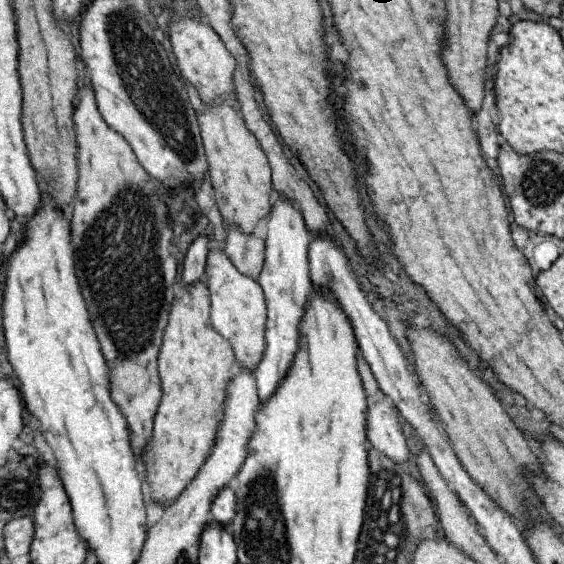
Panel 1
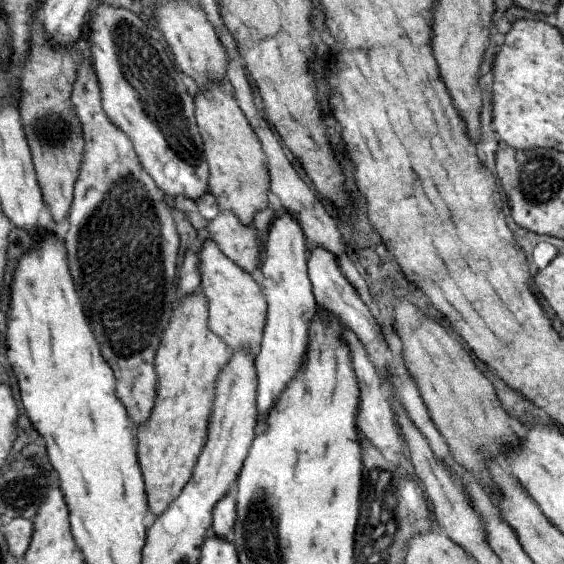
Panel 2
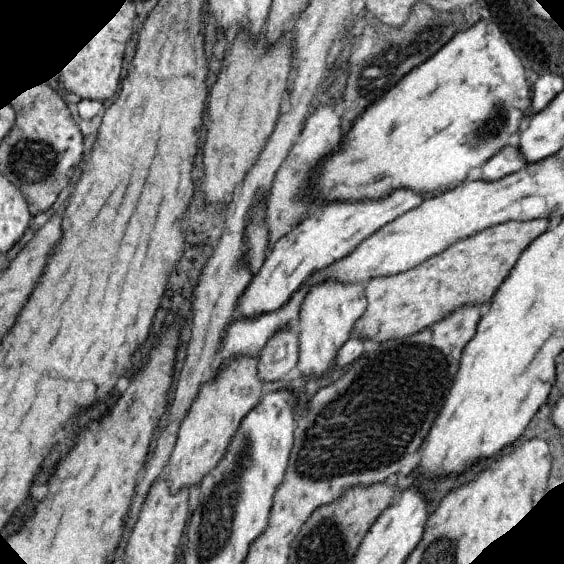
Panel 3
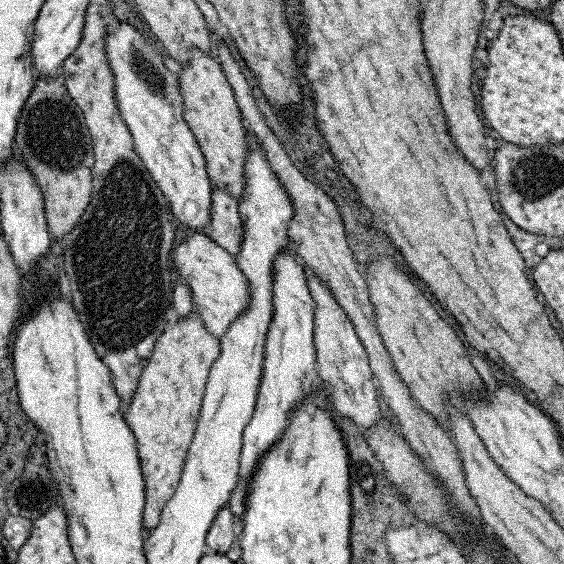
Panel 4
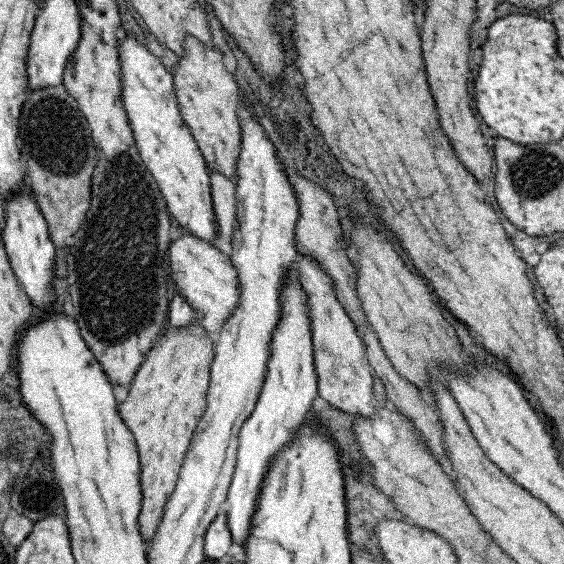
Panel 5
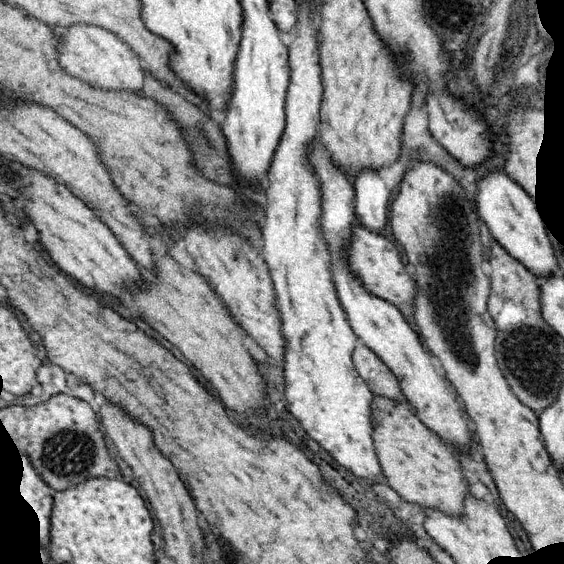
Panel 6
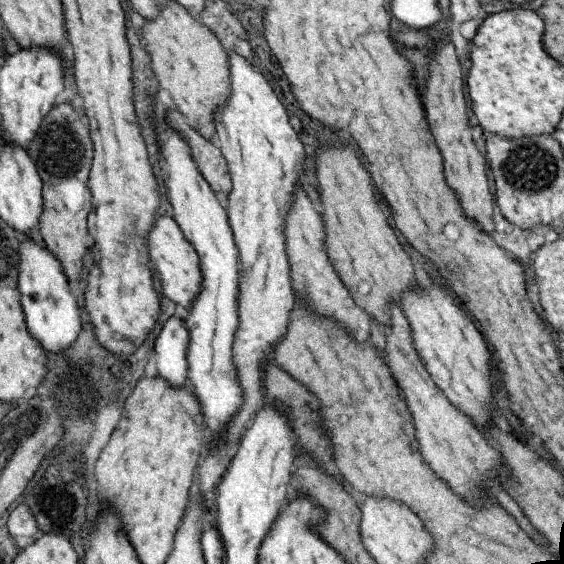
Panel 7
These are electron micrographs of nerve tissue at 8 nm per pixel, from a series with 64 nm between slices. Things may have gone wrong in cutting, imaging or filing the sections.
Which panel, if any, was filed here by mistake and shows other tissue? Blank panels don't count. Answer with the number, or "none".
none

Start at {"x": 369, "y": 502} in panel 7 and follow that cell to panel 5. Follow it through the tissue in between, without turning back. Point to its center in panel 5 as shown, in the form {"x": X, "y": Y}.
{"x": 421, "y": 558}

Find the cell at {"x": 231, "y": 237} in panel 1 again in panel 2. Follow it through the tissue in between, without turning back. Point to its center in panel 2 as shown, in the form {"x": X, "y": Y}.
{"x": 239, "y": 243}

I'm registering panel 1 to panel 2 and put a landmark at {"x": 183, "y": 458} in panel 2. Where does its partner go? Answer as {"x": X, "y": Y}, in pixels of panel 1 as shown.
{"x": 183, "y": 458}

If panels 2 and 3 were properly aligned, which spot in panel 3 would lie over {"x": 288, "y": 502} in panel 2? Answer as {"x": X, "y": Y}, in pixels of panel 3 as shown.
{"x": 442, "y": 131}

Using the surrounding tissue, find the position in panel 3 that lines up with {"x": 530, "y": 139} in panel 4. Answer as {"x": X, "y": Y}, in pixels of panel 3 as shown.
{"x": 10, "y": 192}

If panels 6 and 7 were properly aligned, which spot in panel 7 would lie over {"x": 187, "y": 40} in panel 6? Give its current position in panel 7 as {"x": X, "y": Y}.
{"x": 313, "y": 540}

